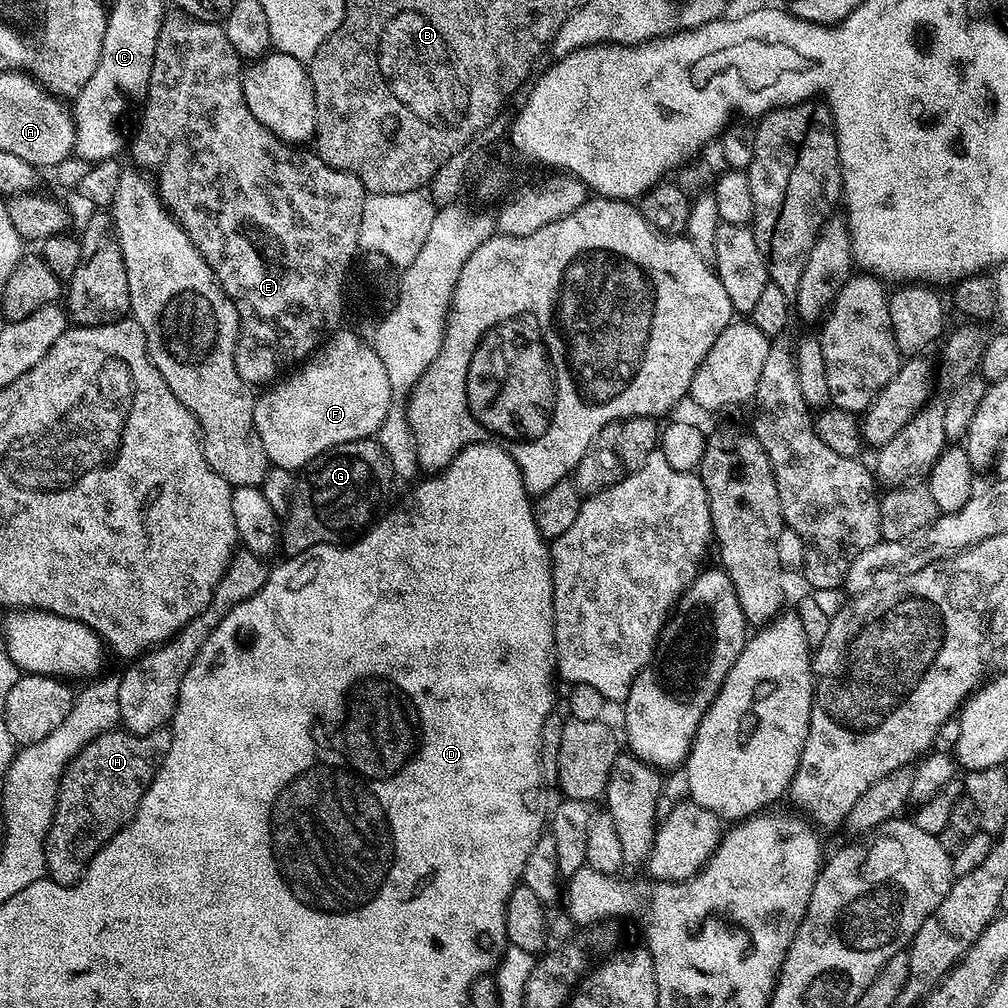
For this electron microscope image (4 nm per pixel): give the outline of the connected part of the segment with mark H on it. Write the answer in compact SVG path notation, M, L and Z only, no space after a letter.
M167 727L154 730L145 736L135 736L127 730L113 730L103 732L76 755L60 779L54 818L44 843L48 863L46 872L50 879L59 884L79 882L94 854L98 854L98 850L106 846L106 842L110 842L110 838L114 838L114 834L118 834L120 829L126 827L134 818L137 806L142 802L146 790L152 785L156 771L160 769L160 763L163 762L171 745L172 734Z

